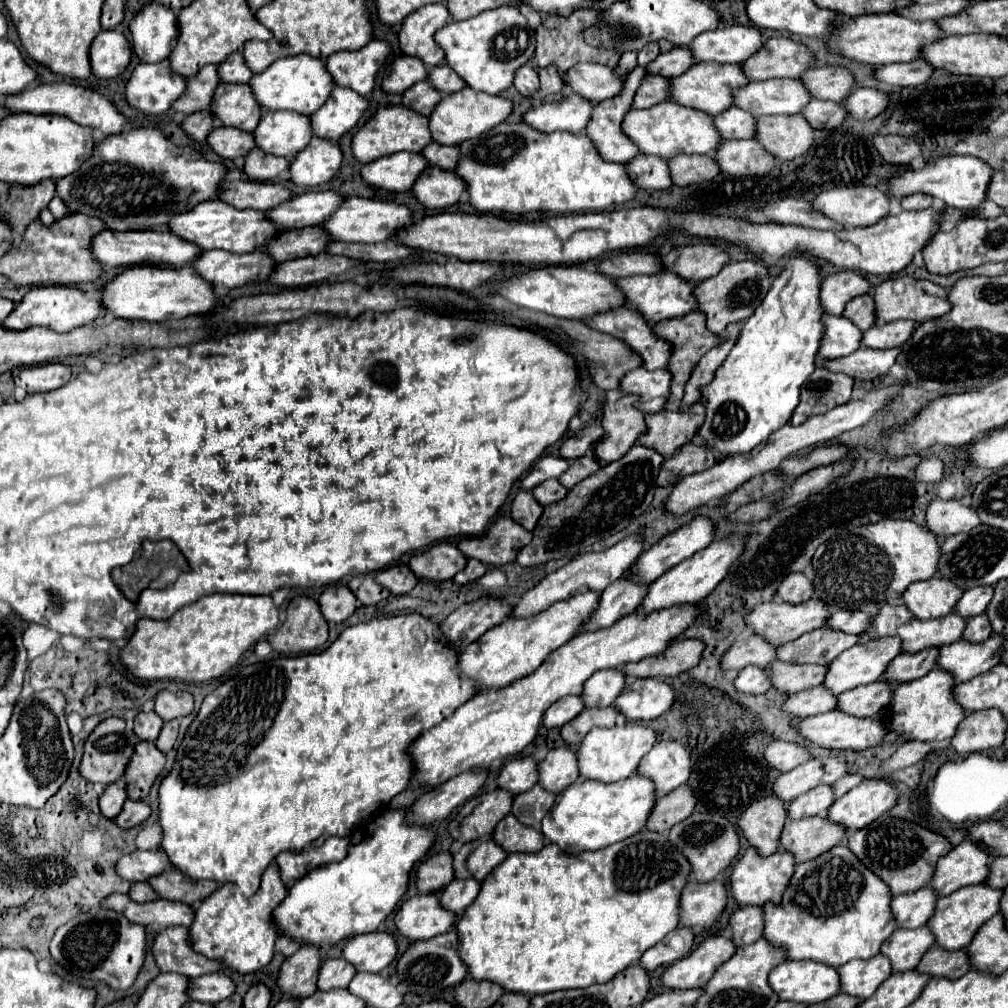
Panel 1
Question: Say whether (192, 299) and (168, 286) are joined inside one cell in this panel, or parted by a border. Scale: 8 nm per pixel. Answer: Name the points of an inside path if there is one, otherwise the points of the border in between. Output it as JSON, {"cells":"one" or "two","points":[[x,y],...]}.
{"cells":"one","points":[[184,288]]}

